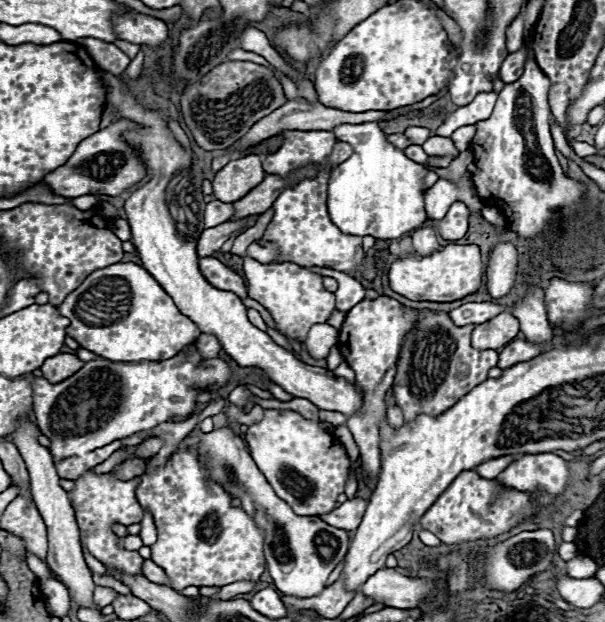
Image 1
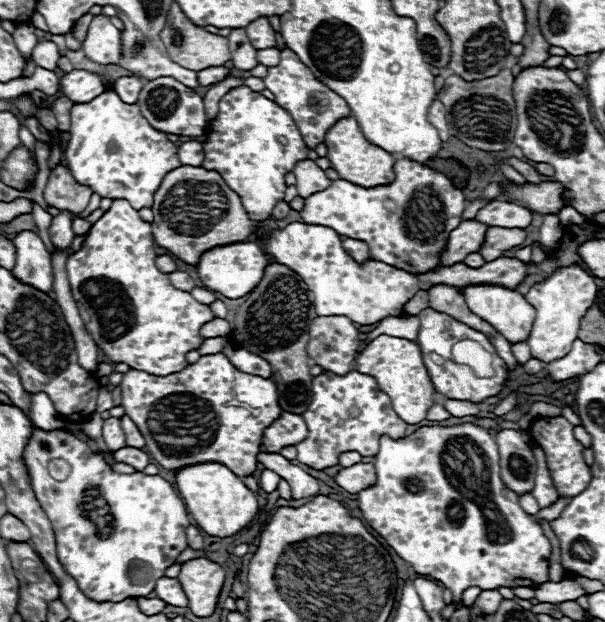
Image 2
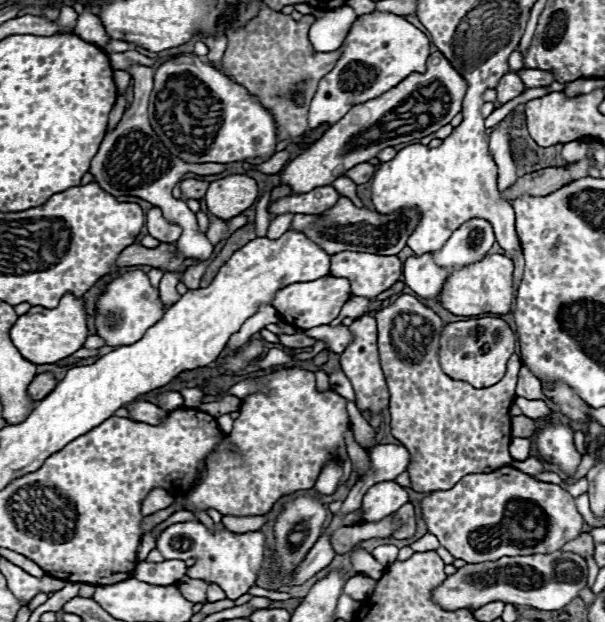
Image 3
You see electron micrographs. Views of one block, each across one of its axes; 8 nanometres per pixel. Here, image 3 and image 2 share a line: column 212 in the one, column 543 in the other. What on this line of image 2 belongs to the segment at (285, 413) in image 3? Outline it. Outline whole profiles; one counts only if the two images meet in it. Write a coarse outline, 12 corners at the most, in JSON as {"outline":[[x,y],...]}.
{"outline":[[538,444],[534,456],[538,472],[532,496],[540,508],[558,500],[544,452]]}

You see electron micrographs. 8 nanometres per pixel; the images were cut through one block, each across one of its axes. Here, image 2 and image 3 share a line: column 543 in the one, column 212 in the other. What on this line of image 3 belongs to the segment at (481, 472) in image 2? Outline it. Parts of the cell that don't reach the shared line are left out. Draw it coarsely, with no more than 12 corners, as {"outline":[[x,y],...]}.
{"outline":[[198,520],[162,532],[166,560],[196,558],[190,576],[230,600],[256,584],[262,532],[208,530]]}

